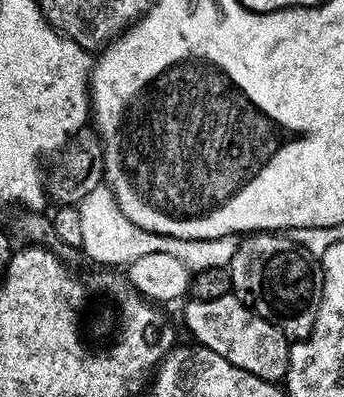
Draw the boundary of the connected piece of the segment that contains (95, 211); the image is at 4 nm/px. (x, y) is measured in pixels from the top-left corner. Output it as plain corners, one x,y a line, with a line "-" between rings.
101,184
98,188
94,188
89,196
86,196
79,205
80,221
82,225
82,246
81,251
94,262
98,264
106,264
108,268
112,265
129,266
134,260
138,260
141,256
150,256
151,253
167,253
169,256
175,256
178,260
182,260
187,264
189,271
205,270
208,267
228,266
239,247
239,239
232,235
230,237
215,238
212,241
202,240
182,240
176,237
163,237
161,234
148,232
144,228
139,228
138,224
134,224
127,216
124,215
121,208
117,204
116,197
106,184

